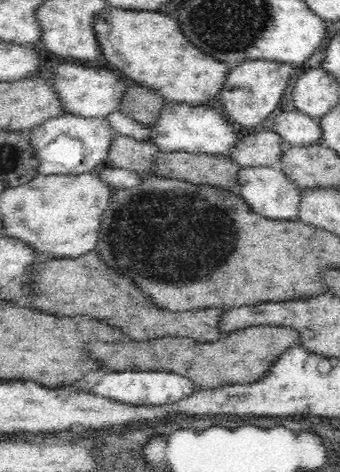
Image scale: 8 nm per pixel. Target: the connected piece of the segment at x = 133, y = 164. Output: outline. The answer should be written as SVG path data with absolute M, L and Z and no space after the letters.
M115 134L107 150L106 165L113 168L128 168L142 175L148 175L151 173L152 159L158 151L158 146L151 140Z

